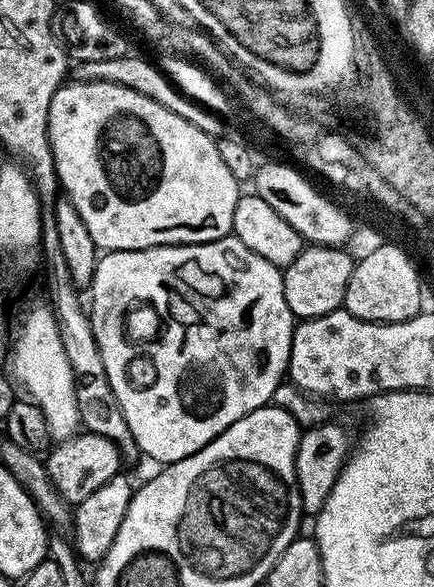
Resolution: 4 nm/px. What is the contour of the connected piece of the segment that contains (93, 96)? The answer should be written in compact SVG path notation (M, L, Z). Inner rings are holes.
M82 81L83 83L71 83L58 87L53 101L49 105L49 145L55 158L55 168L59 178L59 186L67 195L66 198L75 207L75 212L85 221L85 229L89 229L89 237L93 237L96 248L100 252L109 251L140 251L150 247L171 247L175 243L212 243L218 239L232 234L233 213L237 209L237 201L241 194L240 180L229 173L229 165L221 161L216 140L197 129L197 125L189 125L185 117L177 117L165 105L157 105L149 97L137 93L128 87L122 87L120 83L104 83L102 81Z

